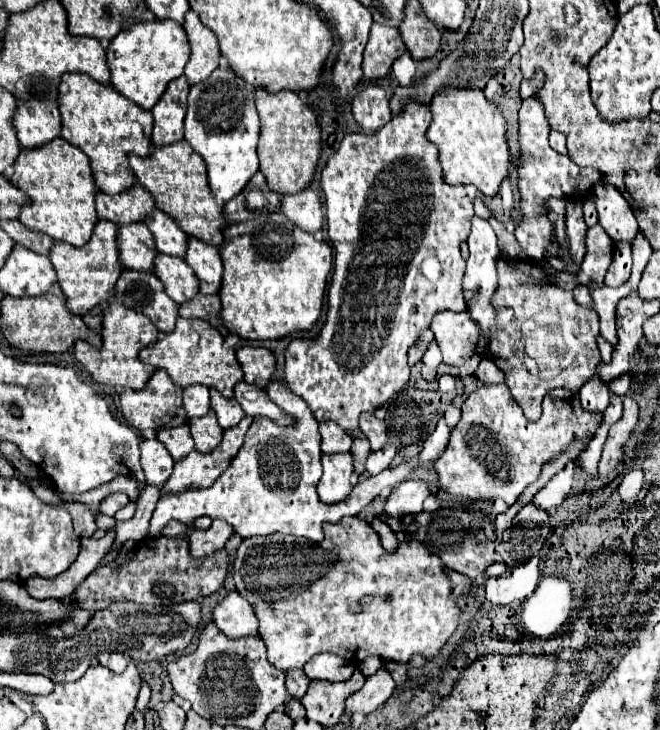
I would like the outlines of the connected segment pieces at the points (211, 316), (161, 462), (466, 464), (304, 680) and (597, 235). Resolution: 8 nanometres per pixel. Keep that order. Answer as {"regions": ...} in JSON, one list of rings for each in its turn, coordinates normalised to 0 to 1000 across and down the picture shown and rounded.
{"regions":[[[[300,401],[291,412],[273,418],[273,434],[297,434],[297,437],[309,437],[315,442],[321,442],[324,448],[330,448],[339,459],[345,456],[339,442],[330,437],[333,432],[333,410],[330,404],[306,404]]],[[[233,599],[218,601],[212,607],[212,615],[215,615],[212,634],[215,634],[215,642],[218,642],[224,664],[245,667],[245,662],[252,662],[252,656],[261,651],[264,629],[252,618],[252,612]]],[[[764,525],[742,527],[742,530],[724,530],[700,555],[700,574],[691,582],[691,588],[682,596],[679,615],[667,629],[661,629],[658,640],[667,653],[667,664],[676,675],[703,681],[703,684],[764,684],[770,692],[779,692],[788,675],[815,656],[818,642],[824,634],[830,634],[836,626],[848,623],[870,601],[891,601],[903,593],[903,588],[912,579],[912,568],[891,566],[879,558],[876,538],[867,538],[861,533],[836,533],[821,552],[821,571],[815,577],[800,577],[779,552],[779,544],[767,533]]],[[[445,916],[445,919],[433,922],[433,944],[436,944],[439,955],[458,958],[467,947],[467,938],[470,938],[470,930],[461,925],[458,916]]],[[[900,308],[891,314],[888,322],[888,336],[891,347],[873,371],[873,381],[845,379],[845,393],[867,397],[876,389],[888,390],[894,396],[912,393],[915,390],[915,377],[927,360],[927,344],[930,344],[930,330],[912,316],[909,308]]]]}

